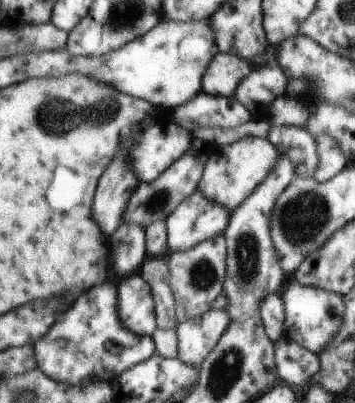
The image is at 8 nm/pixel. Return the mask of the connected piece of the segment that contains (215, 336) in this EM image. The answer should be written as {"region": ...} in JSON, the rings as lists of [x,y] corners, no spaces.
{"region":[[[224,308],[209,309],[204,315],[180,320],[177,324],[179,360],[199,369],[228,330],[229,320],[229,313]]]}

